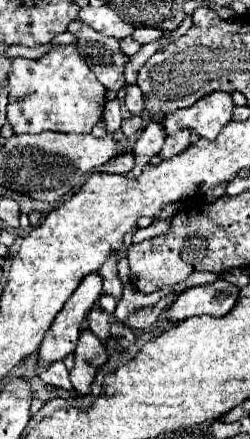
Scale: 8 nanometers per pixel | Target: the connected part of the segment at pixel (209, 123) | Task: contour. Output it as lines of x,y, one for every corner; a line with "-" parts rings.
210,94
200,98
194,106
186,110
176,110
174,114
166,114
162,124
166,136
176,134
178,130
192,130
200,138
214,140
218,132
232,120
232,96
230,94

